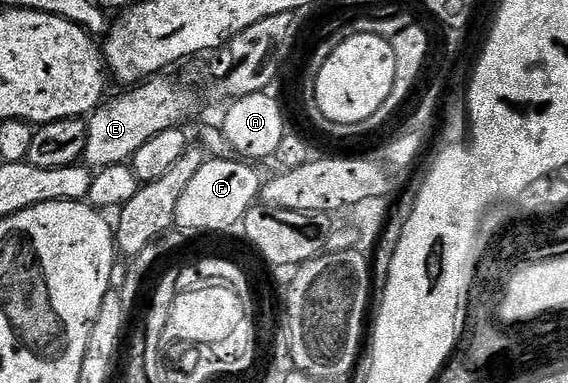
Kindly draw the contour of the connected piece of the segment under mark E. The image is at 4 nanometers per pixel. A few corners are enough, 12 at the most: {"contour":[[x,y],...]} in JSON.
{"contour":[[154,76],[88,115],[86,167],[128,163],[194,96]]}

